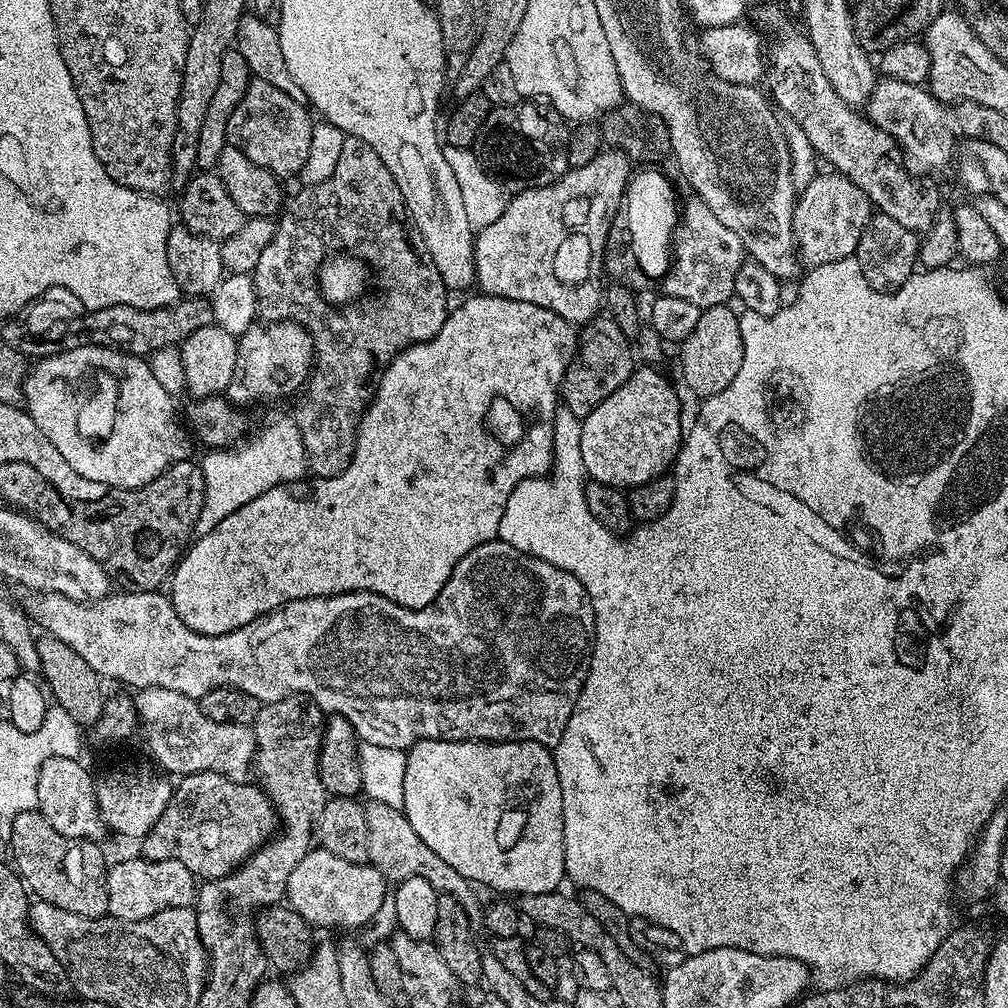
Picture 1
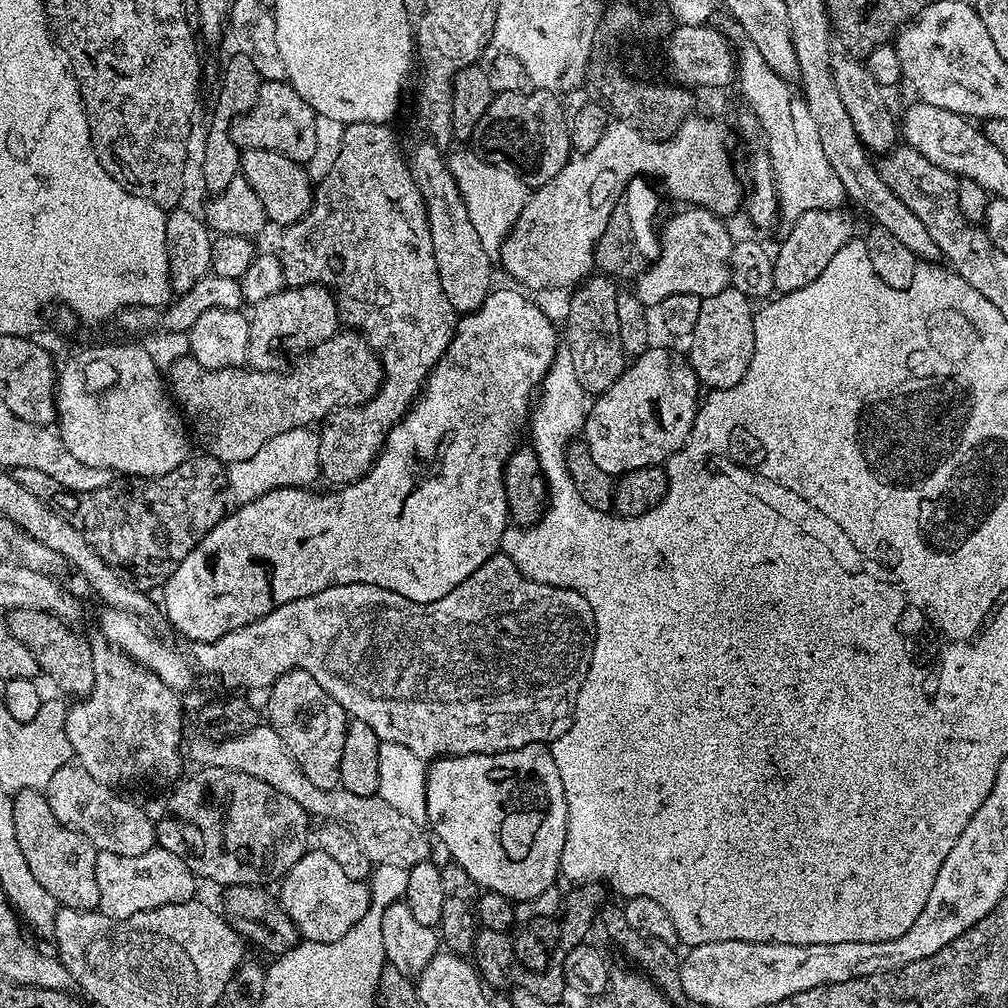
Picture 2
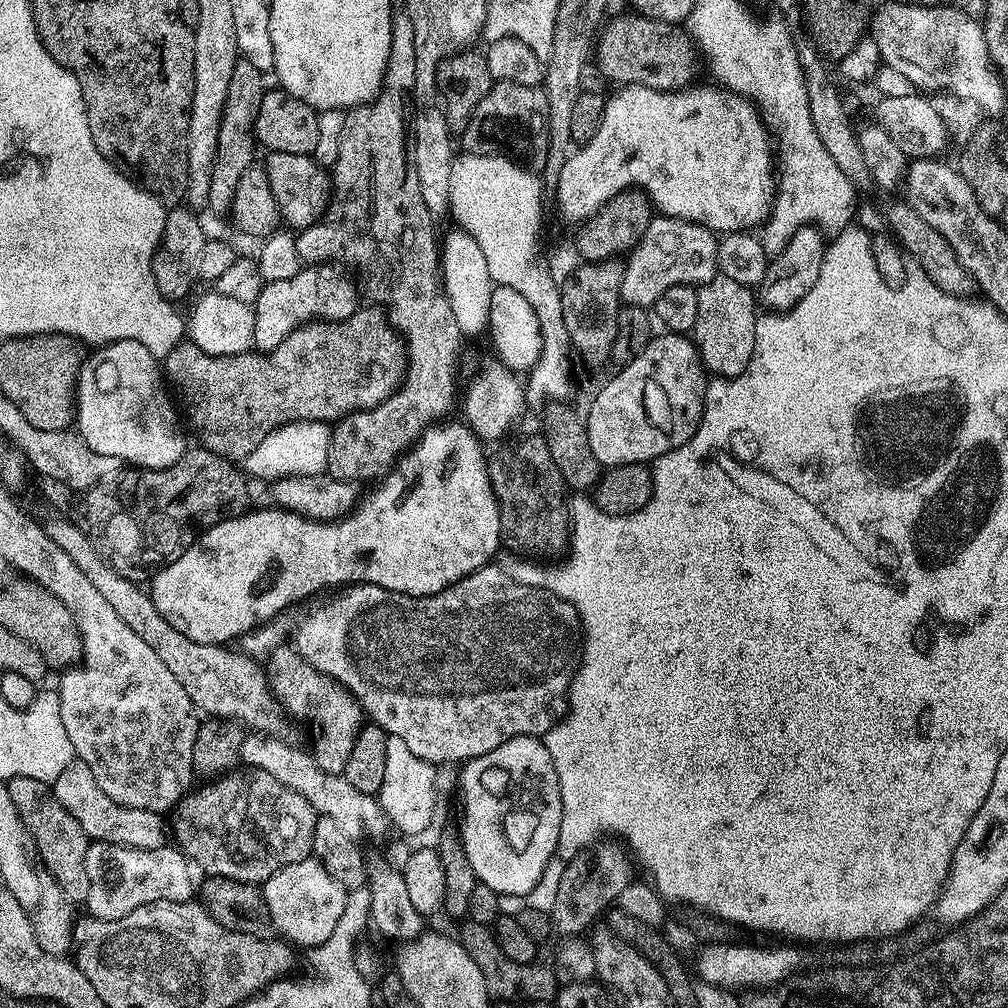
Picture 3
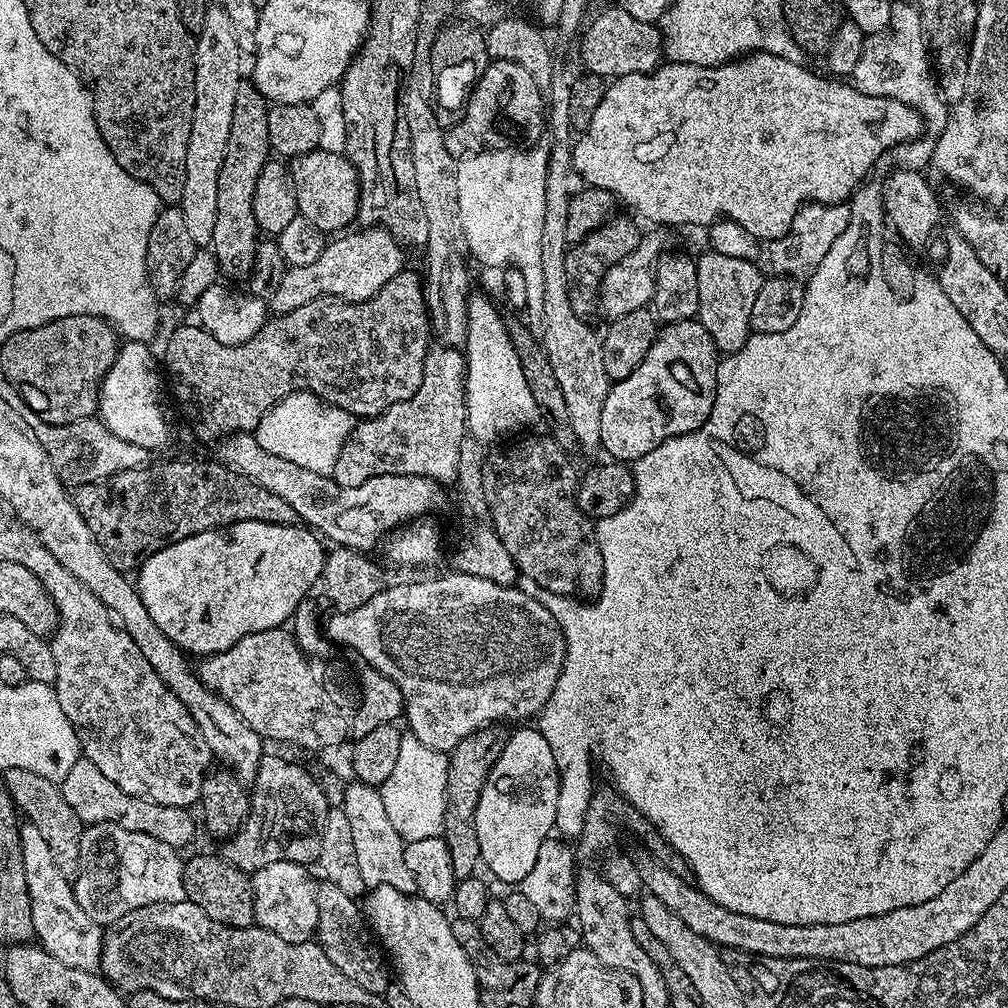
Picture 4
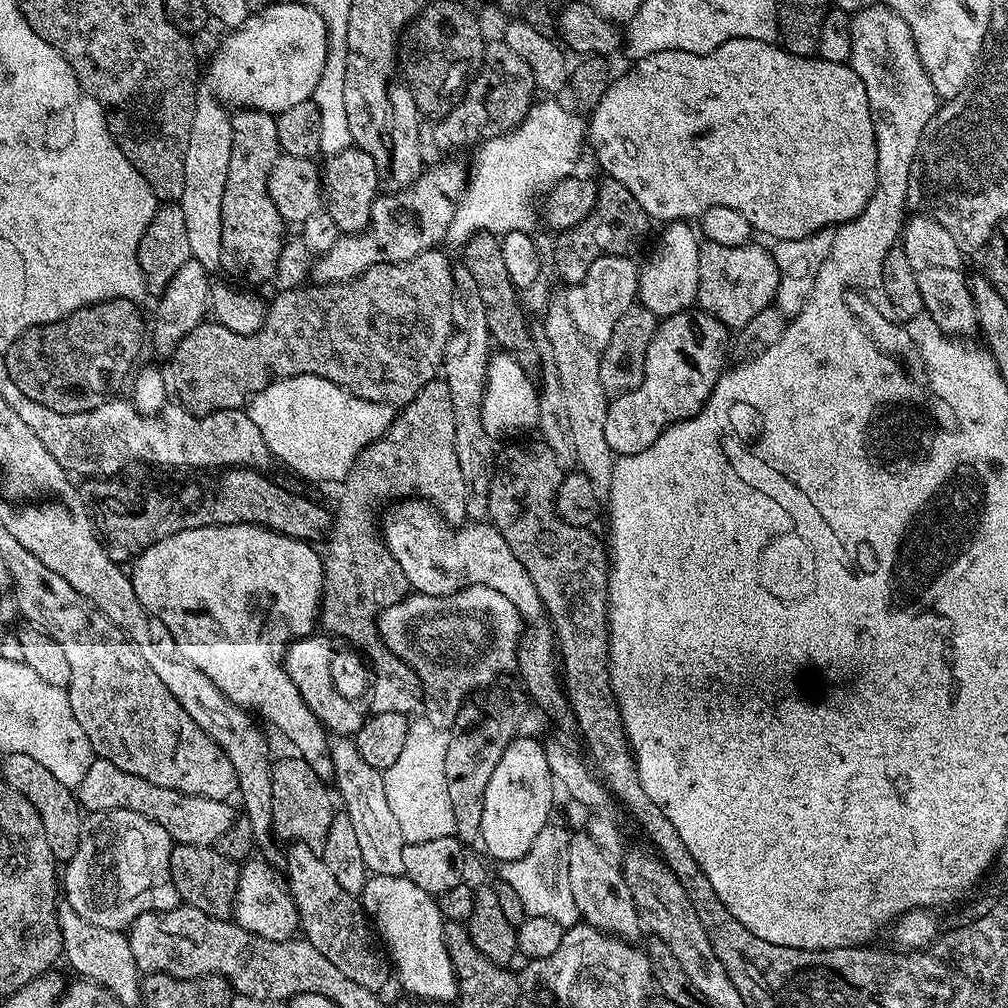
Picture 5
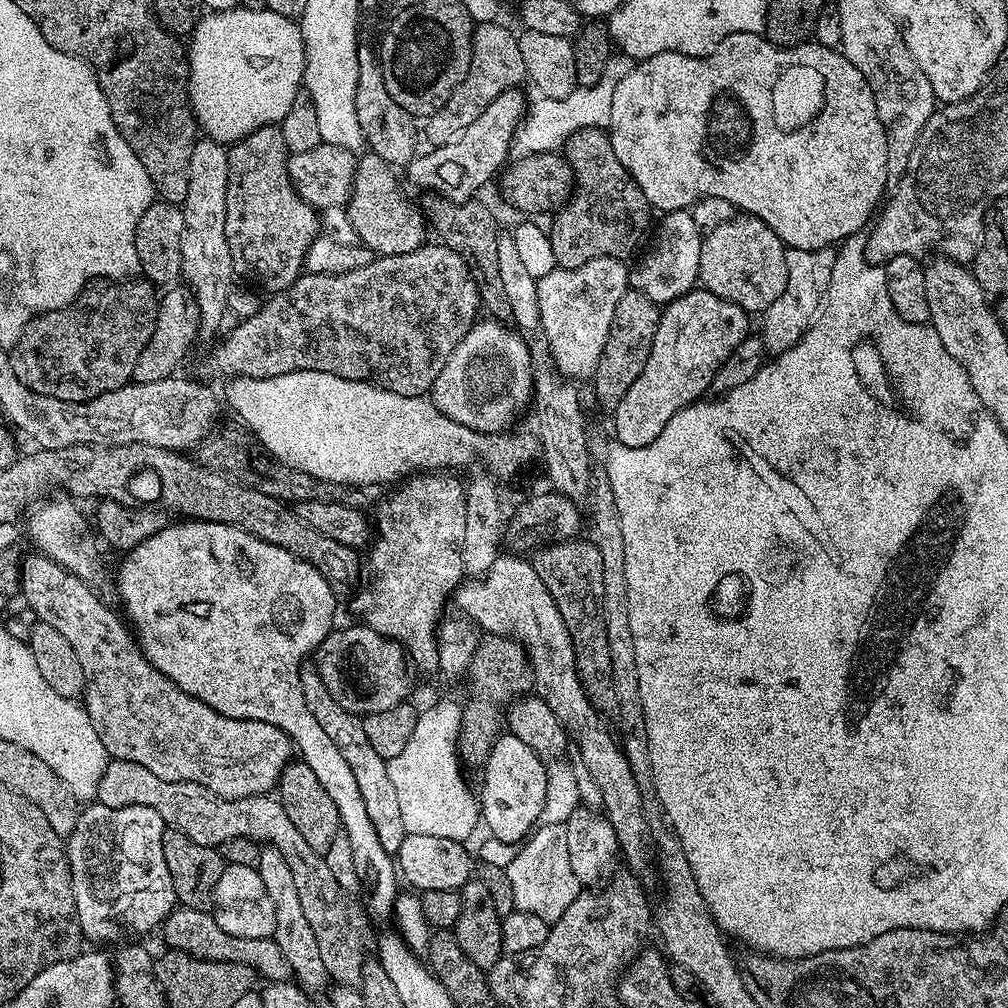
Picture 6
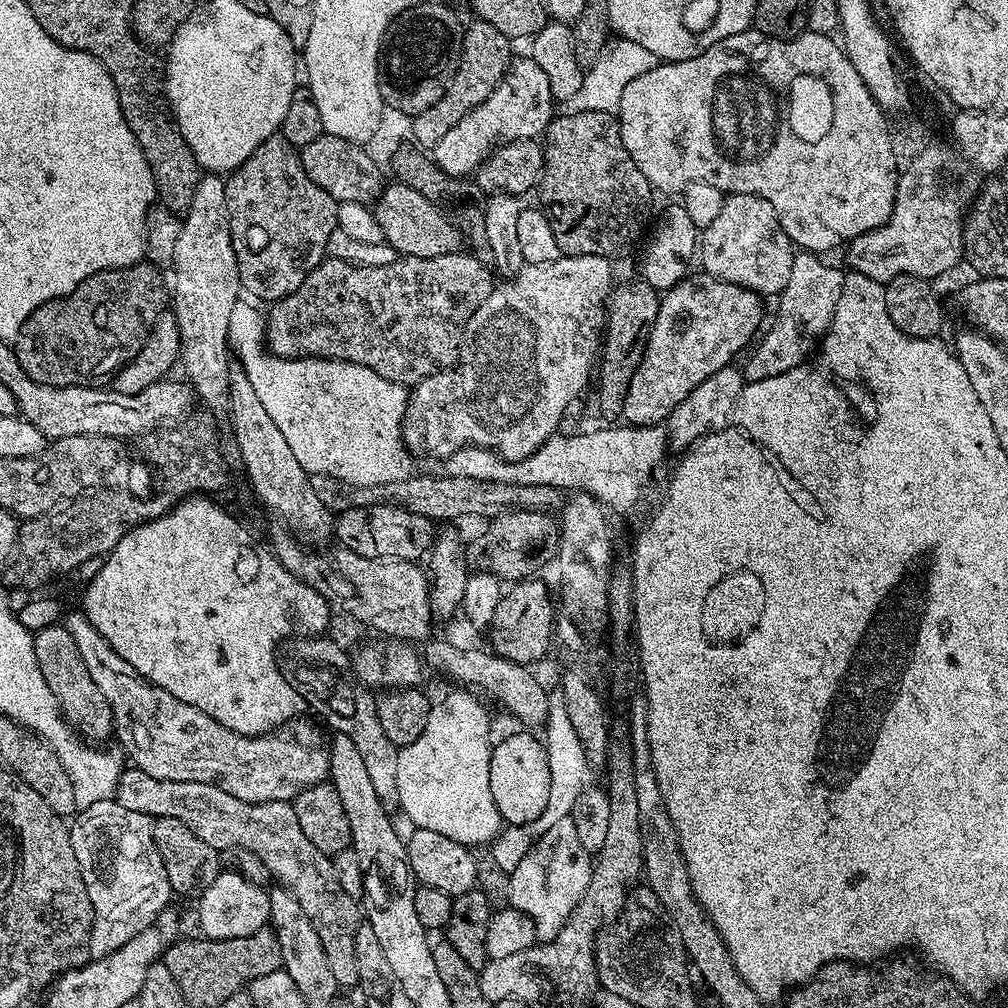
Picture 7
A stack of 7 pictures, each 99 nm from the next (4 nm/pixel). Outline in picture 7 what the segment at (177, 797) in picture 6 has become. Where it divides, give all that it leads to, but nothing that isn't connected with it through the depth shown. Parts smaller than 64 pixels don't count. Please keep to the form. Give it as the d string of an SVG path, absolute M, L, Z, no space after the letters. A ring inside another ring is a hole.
M135 766L125 767L116 783L114 799L126 806L126 810L138 810L138 814L153 818L178 818L178 822L186 822L186 826L190 826L190 830L194 830L202 842L217 850L242 846L242 850L251 850L257 858L262 858L273 881L294 894L294 898L298 898L298 906L306 910L306 918L314 922L318 942L322 942L322 950L326 950L326 962L330 962L337 985L341 989L355 989L359 985L354 942L356 931L362 923L361 905L355 895L341 888L335 863L322 854L318 846L313 846L310 838L306 838L298 823L298 814L294 814L289 801L242 802L242 798L234 798L234 794L226 794L226 790L213 784L150 778L146 770Z

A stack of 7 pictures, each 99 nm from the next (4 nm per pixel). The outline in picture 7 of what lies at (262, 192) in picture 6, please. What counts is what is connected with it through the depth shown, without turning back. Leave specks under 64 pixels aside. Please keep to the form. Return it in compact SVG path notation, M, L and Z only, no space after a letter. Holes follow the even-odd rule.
M279 134L266 138L227 177L224 189L241 289L267 302L294 294L326 259L330 234L338 222L338 201L308 177L298 149Z

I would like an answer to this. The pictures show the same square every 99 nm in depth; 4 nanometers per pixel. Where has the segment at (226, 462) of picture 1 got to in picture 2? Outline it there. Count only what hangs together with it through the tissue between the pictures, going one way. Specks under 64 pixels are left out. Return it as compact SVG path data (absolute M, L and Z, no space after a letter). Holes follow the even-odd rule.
M311 427L286 430L286 434L278 434L274 438L270 438L270 442L266 442L266 446L262 446L262 450L258 450L258 454L254 454L254 458L246 458L242 462L227 465L226 492L231 503L236 506L248 504L254 498L275 488L303 488L315 485L312 483L321 479L320 463L318 462L319 441L319 435Z

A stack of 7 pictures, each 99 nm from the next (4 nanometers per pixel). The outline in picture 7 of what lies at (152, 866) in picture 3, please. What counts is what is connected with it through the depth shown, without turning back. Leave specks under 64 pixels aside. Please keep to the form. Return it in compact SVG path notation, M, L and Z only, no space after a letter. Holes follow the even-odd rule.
M114 798L94 802L94 806L83 809L71 821L74 858L78 858L78 870L82 870L92 907L92 958L109 956L126 946L134 934L150 927L156 915L169 907L171 900L168 899L173 899L166 866L162 866L162 854L154 846L152 822L153 817L138 814L138 810L126 810Z

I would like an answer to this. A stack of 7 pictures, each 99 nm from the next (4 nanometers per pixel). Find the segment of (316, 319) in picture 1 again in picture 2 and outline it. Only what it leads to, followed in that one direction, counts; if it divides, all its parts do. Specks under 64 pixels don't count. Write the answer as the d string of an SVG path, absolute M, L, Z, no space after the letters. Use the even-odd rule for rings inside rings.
M358 122L357 124L349 124L345 127L342 134L342 150L335 160L334 166L330 169L330 174L326 174L326 178L322 178L315 185L314 203L311 210L298 222L287 225L281 231L284 233L280 236L280 248L278 247L280 265L284 271L285 285L300 288L303 284L329 286L328 284L336 283L340 287L336 292L336 304L340 307L340 312L344 315L345 322L348 323L345 325L349 329L359 330L365 337L373 338L372 336L376 336L374 344L378 349L380 363L384 370L384 381L380 383L380 389L374 394L374 398L370 398L366 403L359 404L358 406L335 408L330 415L324 417L322 423L319 425L318 462L320 463L320 474L325 481L328 479L332 483L329 485L332 486L353 484L355 480L361 480L372 469L376 455L384 448L389 430L408 413L409 408L412 407L414 401L419 397L420 389L424 387L424 381L427 380L429 372L431 372L433 366L438 363L444 351L450 346L452 333L456 330L458 319L456 309L450 306L450 298L446 298L446 290L442 290L442 278L438 278L438 262L434 258L434 246L430 242L428 211L424 199L412 177L409 161L406 159L405 153L404 156L400 153L400 144L396 141L396 136L390 129L391 127L388 124L371 124L370 122ZM356 272L368 272L360 280L361 286L366 291L372 292L369 294L368 300L364 300L362 293L355 292Z

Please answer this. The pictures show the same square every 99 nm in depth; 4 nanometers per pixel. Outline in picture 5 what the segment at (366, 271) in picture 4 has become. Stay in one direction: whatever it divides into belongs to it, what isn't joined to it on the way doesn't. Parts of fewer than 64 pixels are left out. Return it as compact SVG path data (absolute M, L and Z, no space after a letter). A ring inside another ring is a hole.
M444 158L425 167L409 188L401 188L395 194L377 195L366 231L341 234L338 242L334 242L334 246L330 246L328 252L315 259L310 273L311 279L317 284L342 284L345 280L361 276L366 269L373 268L375 264L405 264L418 254L433 251L439 245L436 243L447 234L448 227L457 219L460 199L464 196L470 179L466 164L464 168L462 161L452 159L456 158Z

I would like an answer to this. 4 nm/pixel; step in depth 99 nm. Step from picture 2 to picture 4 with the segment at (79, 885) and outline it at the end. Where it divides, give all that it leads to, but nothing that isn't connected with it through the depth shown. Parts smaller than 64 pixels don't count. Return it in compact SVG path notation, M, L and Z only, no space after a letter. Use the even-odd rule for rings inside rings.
M17 768L3 769L2 783L8 787L10 798L16 803L23 819L29 824L38 826L46 846L50 846L50 855L58 865L58 870L62 870L64 876L75 877L80 870L80 843L86 826L80 821L78 814L70 810L66 798L62 798L59 783L50 778L42 778L42 774L34 774L34 770Z

